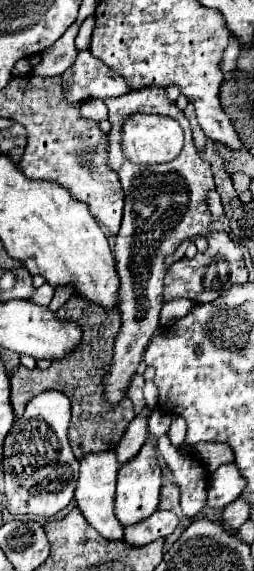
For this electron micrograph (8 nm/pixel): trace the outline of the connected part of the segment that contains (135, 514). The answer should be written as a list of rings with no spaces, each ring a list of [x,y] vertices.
[[[159,408],[153,410],[151,418],[149,418],[149,432],[147,432],[147,440],[141,446],[141,450],[137,452],[137,456],[133,460],[129,460],[129,464],[123,464],[119,468],[119,478],[117,478],[117,498],[115,498],[115,516],[119,518],[119,522],[123,526],[131,526],[137,520],[143,520],[147,516],[151,516],[157,510],[159,504],[159,486],[161,486],[161,468],[157,462],[157,440],[159,436],[169,432],[169,424],[171,424],[171,416],[161,412]]]

